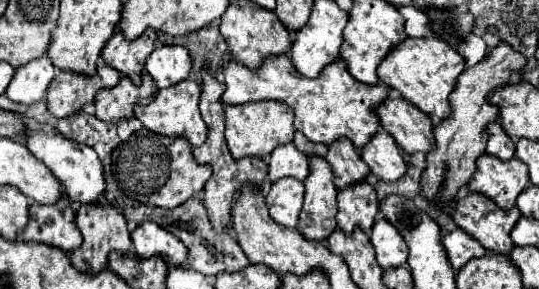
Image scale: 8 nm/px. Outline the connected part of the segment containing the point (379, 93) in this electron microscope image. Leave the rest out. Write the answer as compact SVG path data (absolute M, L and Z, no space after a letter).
M287 55L267 57L261 67L247 69L237 61L229 61L223 67L225 77L225 93L221 95L221 103L237 105L249 101L281 101L287 103L295 113L295 129L301 131L313 143L331 145L339 137L347 137L357 149L361 149L369 137L379 129L379 121L375 115L375 105L387 99L389 87L383 83L367 85L353 79L347 71L345 61L337 59L327 65L319 77L309 79L297 69Z

